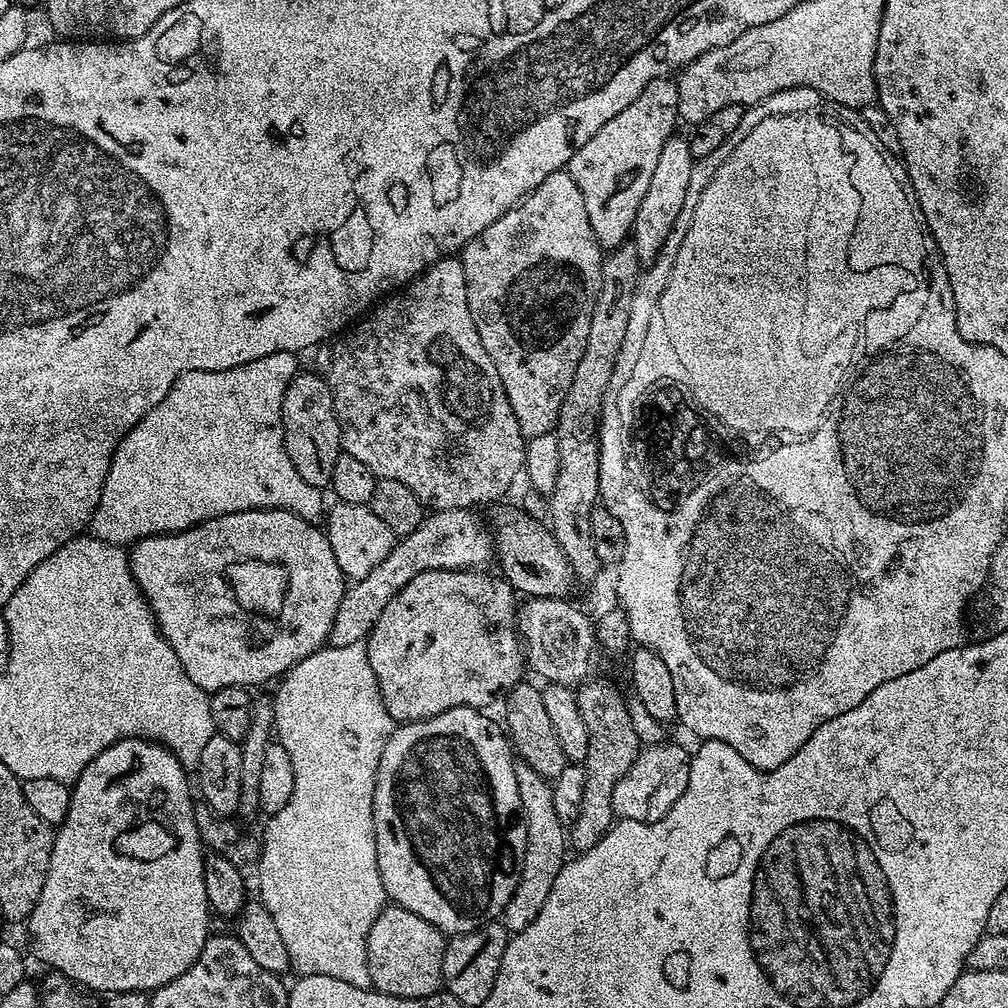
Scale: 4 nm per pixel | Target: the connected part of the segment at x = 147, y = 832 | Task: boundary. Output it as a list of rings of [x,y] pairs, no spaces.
[[[137,738],[135,740],[119,740],[114,746],[102,750],[102,754],[98,754],[94,759],[89,760],[86,770],[82,770],[80,777],[71,785],[72,797],[70,798],[70,814],[66,814],[66,818],[55,829],[46,882],[42,886],[42,894],[38,894],[38,902],[34,906],[34,910],[26,921],[28,936],[32,939],[33,954],[36,955],[42,963],[49,964],[49,966],[52,967],[49,969],[51,969],[53,973],[65,976],[73,985],[79,986],[84,990],[91,990],[93,993],[104,992],[103,994],[111,994],[114,992],[125,992],[126,990],[138,990],[139,992],[151,993],[153,990],[162,987],[166,982],[170,982],[174,978],[186,974],[186,970],[190,970],[190,966],[194,966],[198,954],[202,954],[202,946],[206,943],[210,935],[210,929],[208,929],[210,909],[208,907],[208,899],[206,898],[206,882],[204,881],[204,858],[206,852],[202,847],[200,828],[196,824],[196,808],[194,807],[194,803],[192,804],[192,792],[194,796],[194,788],[193,785],[192,788],[188,785],[187,775],[189,776],[189,773],[186,771],[184,765],[178,762],[178,758],[169,748],[164,747],[162,744],[157,744],[154,740],[142,740]]]

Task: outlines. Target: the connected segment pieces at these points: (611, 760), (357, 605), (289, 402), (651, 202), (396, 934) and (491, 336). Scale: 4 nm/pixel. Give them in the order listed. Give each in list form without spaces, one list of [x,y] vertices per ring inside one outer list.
[[[588,678],[575,689],[578,712],[586,725],[586,734],[590,734],[590,746],[584,759],[586,787],[582,790],[582,802],[578,806],[578,818],[570,826],[566,840],[573,853],[590,850],[601,840],[614,823],[612,799],[614,786],[622,779],[622,774],[634,766],[642,747],[638,734],[634,734],[634,722],[630,722],[630,710],[626,696],[620,693],[616,684],[608,680]]]
[[[451,508],[441,512],[433,511],[425,515],[424,520],[409,536],[397,539],[390,554],[366,578],[355,581],[345,591],[342,602],[338,606],[338,614],[334,614],[334,626],[328,636],[328,644],[333,648],[345,648],[367,641],[374,622],[378,622],[378,614],[386,610],[386,602],[410,582],[418,574],[426,570],[480,570],[484,563],[494,556],[494,541],[489,525],[476,517],[475,511],[467,508]]]
[[[312,370],[309,372],[297,371],[296,377],[290,382],[290,386],[286,386],[286,394],[282,398],[280,422],[284,425],[286,454],[290,454],[290,462],[294,462],[294,470],[298,470],[298,474],[302,474],[302,478],[306,478],[306,482],[310,482],[310,486],[321,490],[327,489],[332,482],[334,461],[342,451],[340,447],[340,423],[336,417],[332,391],[327,379]]]
[[[673,134],[662,146],[658,155],[658,164],[654,168],[653,178],[649,189],[642,198],[641,205],[636,211],[636,221],[632,223],[630,242],[638,250],[641,262],[651,262],[662,250],[662,242],[666,242],[666,234],[674,226],[678,214],[682,214],[682,206],[686,202],[686,194],[690,190],[690,182],[694,175],[694,161],[687,139],[682,135]]]
[[[385,906],[374,918],[368,939],[364,941],[364,958],[370,970],[372,988],[382,994],[390,994],[407,1000],[424,1000],[441,991],[444,983],[442,958],[446,937],[430,926],[426,918],[410,914],[410,910]]]
[[[561,170],[547,176],[519,204],[515,204],[509,212],[502,214],[498,222],[490,222],[490,226],[486,226],[482,234],[478,234],[469,244],[464,245],[462,259],[466,274],[466,294],[470,314],[474,318],[474,326],[482,338],[482,346],[486,346],[486,354],[490,354],[502,378],[506,398],[514,410],[514,418],[518,418],[521,434],[526,438],[531,438],[552,432],[556,427],[556,419],[560,417],[562,402],[570,390],[570,382],[574,382],[574,370],[578,370],[582,350],[586,350],[586,334],[590,334],[590,314],[594,310],[594,302],[600,285],[600,261],[602,259],[602,249],[596,243],[596,236],[590,226],[590,218],[586,214],[586,202],[582,202],[582,192],[578,190],[571,174],[567,170]]]

